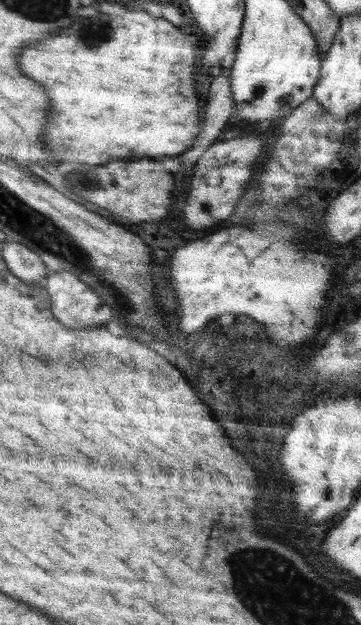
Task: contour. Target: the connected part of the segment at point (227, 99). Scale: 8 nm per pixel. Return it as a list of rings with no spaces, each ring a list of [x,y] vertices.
[[[228,56],[221,66],[221,73],[219,73],[217,79],[211,83],[211,91],[209,91],[209,97],[207,97],[207,107],[205,107],[205,115],[203,115],[203,123],[201,123],[201,131],[195,137],[191,149],[195,149],[195,147],[205,147],[207,149],[217,139],[223,125],[228,125],[227,119],[231,117],[231,112],[234,109],[229,83],[229,72],[231,72],[233,61],[231,56]]]

